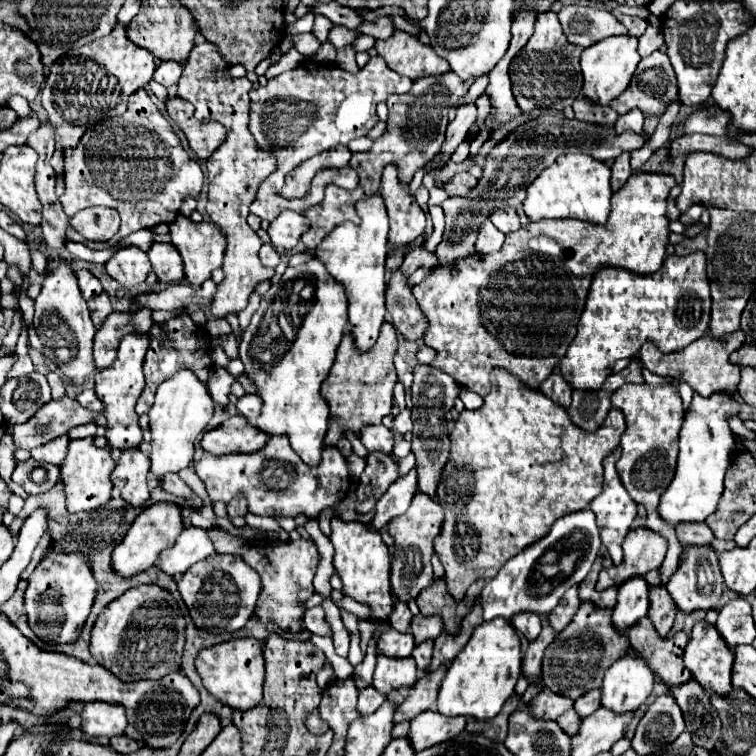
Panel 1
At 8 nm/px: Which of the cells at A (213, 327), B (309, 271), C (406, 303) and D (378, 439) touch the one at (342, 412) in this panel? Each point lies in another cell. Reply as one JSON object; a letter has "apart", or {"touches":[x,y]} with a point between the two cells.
{"A":"apart","B":{"touches":[327,376]},"C":{"touches":[392,324]},"D":{"touches":[369,424]}}

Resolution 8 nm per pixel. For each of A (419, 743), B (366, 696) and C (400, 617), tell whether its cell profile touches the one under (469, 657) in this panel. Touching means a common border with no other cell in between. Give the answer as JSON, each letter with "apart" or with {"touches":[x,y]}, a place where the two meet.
{"A":{"touches":[450,715]},"B":"apart","C":"apart"}

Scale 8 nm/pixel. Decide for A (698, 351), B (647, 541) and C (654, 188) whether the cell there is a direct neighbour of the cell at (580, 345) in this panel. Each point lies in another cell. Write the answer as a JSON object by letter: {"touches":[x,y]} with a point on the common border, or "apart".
{"A":{"touches":[668,352]},"B":"apart","C":{"touches":[588,290]}}

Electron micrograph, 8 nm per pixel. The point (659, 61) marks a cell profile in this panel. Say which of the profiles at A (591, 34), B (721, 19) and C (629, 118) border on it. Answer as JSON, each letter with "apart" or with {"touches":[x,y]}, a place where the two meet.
{"A":"apart","B":{"touches":[674,75]},"C":{"touches":[634,108]}}

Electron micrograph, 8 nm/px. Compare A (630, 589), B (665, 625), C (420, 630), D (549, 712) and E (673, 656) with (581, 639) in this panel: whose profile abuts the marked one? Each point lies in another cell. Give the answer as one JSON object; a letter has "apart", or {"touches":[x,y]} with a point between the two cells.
{"A":{"touches":[615,624]},"B":"apart","C":"apart","D":{"touches":[560,694]},"E":{"touches":[628,639]}}

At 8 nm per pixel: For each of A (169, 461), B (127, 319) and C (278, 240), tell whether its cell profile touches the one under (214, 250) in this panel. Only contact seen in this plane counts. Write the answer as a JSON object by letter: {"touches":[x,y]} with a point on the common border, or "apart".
{"A":"apart","B":"apart","C":"apart"}

